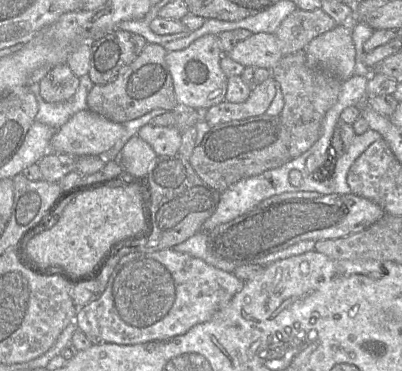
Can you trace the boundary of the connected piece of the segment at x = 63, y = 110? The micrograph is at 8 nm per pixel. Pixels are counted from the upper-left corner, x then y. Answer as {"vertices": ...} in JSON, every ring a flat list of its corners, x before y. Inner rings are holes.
{"vertices":[[88,74,79,78,79,86,75,95,68,101,48,103,40,95,39,83,29,85,38,102,35,121,46,124,55,130,64,125,74,114,87,110,87,95,94,84]]}

